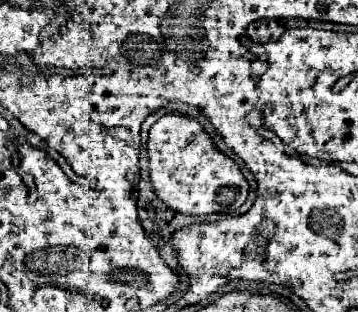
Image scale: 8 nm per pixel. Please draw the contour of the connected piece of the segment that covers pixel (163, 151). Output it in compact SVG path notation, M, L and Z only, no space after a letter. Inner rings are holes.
M169 113L157 121L149 131L147 157L153 191L167 209L183 215L233 213L247 199L249 183L237 163L233 163L227 155L221 155L213 147L211 137L203 133L203 127L189 117Z

